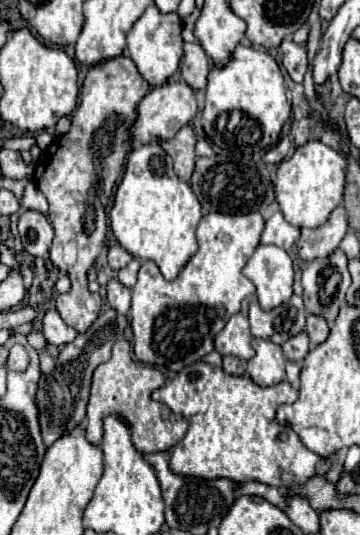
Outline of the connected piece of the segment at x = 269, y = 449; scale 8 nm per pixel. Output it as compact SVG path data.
M198 361L184 367L166 385L156 389L152 399L164 403L174 413L182 413L188 421L188 433L174 445L170 459L172 471L180 475L202 479L226 477L236 483L256 479L278 489L288 489L304 485L326 461L318 453L308 451L294 431L276 421L276 409L284 403L294 403L298 397L298 389L286 379L272 387L260 387L248 373L228 375L222 367Z

